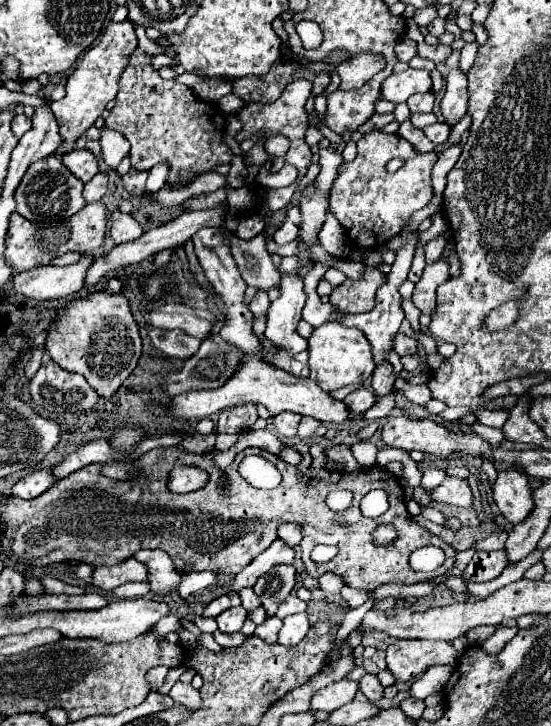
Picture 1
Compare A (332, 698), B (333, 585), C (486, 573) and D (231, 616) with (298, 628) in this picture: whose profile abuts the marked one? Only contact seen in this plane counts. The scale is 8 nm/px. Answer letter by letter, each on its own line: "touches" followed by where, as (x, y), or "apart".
A: apart
B: apart
C: apart
D: apart

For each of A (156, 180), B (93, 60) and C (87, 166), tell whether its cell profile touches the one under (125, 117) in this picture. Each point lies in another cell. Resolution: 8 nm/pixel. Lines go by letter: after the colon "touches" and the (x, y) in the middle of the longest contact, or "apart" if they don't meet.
A: touches (167, 164)
B: touches (122, 72)
C: apart

